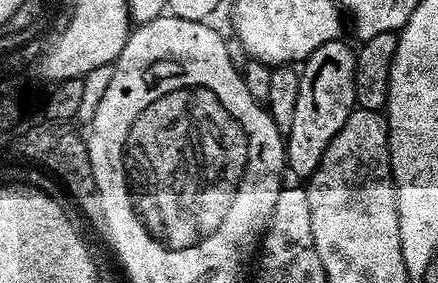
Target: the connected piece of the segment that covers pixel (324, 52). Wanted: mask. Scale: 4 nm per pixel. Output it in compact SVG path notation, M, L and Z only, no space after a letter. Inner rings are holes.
M344 39L332 40L305 59L300 69L299 102L295 102L295 122L285 140L285 163L288 171L308 178L319 166L331 138L339 134L343 122L347 122L355 107L355 66L357 57L354 49L345 45Z

